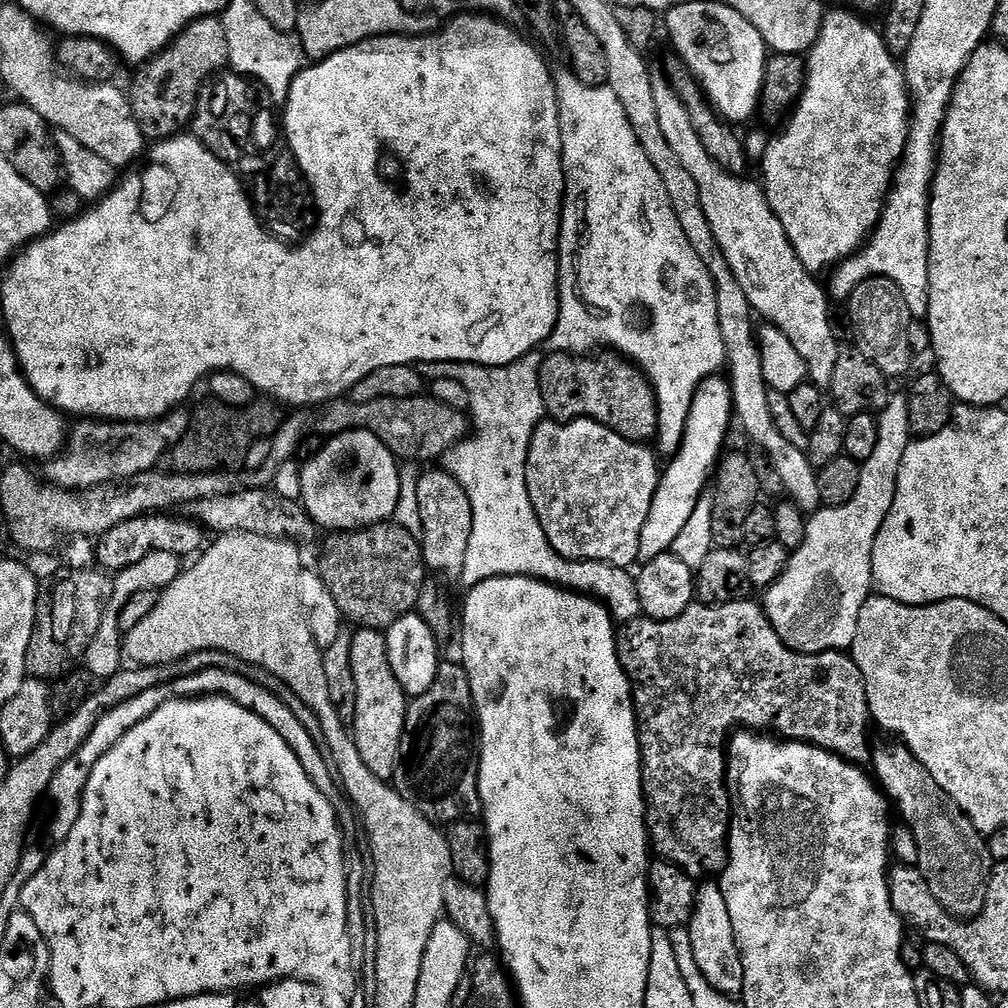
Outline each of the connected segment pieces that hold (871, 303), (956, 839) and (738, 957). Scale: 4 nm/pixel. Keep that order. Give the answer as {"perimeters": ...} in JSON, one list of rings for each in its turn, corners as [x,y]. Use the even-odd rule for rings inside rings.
{"perimeters":[[[[871,276],[858,285],[850,297],[852,316],[860,331],[863,351],[867,352],[876,365],[889,378],[904,376],[912,368],[912,319],[911,303],[904,297],[904,291],[885,276]]],[[[903,742],[892,743],[896,744],[886,745],[881,752],[879,749],[876,756],[879,783],[886,789],[895,807],[896,804],[900,807],[900,812],[920,847],[919,867],[938,889],[942,903],[956,916],[975,918],[988,905],[988,891],[992,885],[994,859],[989,841],[960,809],[959,800],[945,790],[935,774],[920,761],[919,756]]],[[[719,887],[708,888],[705,892],[703,889],[697,901],[697,910],[693,912],[690,921],[690,936],[694,941],[694,958],[701,975],[717,991],[725,994],[740,994],[736,992],[742,991],[743,988],[745,991],[746,969],[744,955],[740,952],[736,923],[732,921],[728,898]]]]}

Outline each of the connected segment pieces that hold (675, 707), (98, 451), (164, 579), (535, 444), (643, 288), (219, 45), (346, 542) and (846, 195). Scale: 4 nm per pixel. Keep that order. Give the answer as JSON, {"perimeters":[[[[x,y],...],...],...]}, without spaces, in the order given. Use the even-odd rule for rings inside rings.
{"perimeters":[[[[749,598],[747,600],[729,600],[726,604],[718,604],[715,602],[694,602],[688,609],[682,614],[678,614],[678,618],[670,618],[669,620],[655,620],[652,616],[641,615],[640,620],[632,620],[628,624],[628,629],[623,629],[622,632],[622,663],[624,665],[625,672],[628,673],[628,679],[632,682],[634,689],[634,699],[636,701],[636,711],[638,713],[639,723],[642,725],[642,731],[640,734],[640,742],[642,745],[642,763],[644,766],[644,774],[646,777],[646,803],[648,806],[648,834],[650,837],[650,844],[653,849],[656,848],[660,851],[659,855],[663,859],[668,860],[672,864],[677,864],[680,868],[684,869],[689,874],[697,874],[696,872],[716,872],[716,874],[723,873],[727,868],[729,862],[728,856],[728,835],[730,833],[730,813],[733,811],[734,804],[728,801],[728,756],[724,753],[724,747],[728,744],[728,735],[731,734],[735,728],[768,728],[772,724],[773,733],[779,734],[781,737],[789,740],[799,740],[805,744],[814,744],[820,748],[826,748],[829,751],[835,752],[839,756],[843,756],[845,759],[853,761],[861,766],[867,765],[867,760],[870,761],[874,756],[874,748],[872,750],[872,740],[868,737],[868,723],[873,723],[874,717],[872,715],[872,706],[868,703],[868,684],[864,681],[864,671],[860,668],[859,663],[855,659],[852,660],[848,657],[847,651],[841,650],[838,652],[819,652],[816,655],[812,655],[809,652],[799,652],[788,643],[784,637],[781,636],[776,625],[772,623],[772,620],[759,603],[755,604],[755,599]]],[[[173,410],[155,420],[105,420],[80,422],[76,437],[59,456],[51,457],[44,468],[47,483],[62,488],[93,488],[110,484],[113,480],[134,478],[143,472],[153,471],[160,459],[167,457],[172,448],[192,429],[193,417],[184,410]],[[92,424],[92,425],[88,425]],[[48,475],[48,476],[47,476]]],[[[155,552],[154,554],[146,554],[146,558],[142,558],[142,562],[134,562],[134,566],[121,570],[115,577],[112,587],[112,601],[108,604],[108,611],[104,614],[102,626],[88,647],[87,671],[93,672],[101,682],[121,672],[126,657],[122,647],[122,620],[117,614],[123,613],[126,602],[130,602],[130,598],[134,598],[134,594],[138,594],[138,590],[154,590],[155,588],[163,590],[170,587],[185,567],[185,561],[178,554]]],[[[545,418],[538,424],[529,446],[526,474],[537,514],[559,554],[566,559],[596,559],[619,568],[633,567],[632,563],[642,556],[650,510],[656,501],[662,477],[662,464],[656,461],[657,453],[652,453],[648,447],[644,442],[627,440],[596,420],[557,422]]],[[[564,66],[561,72],[557,71],[555,73],[554,79],[556,81],[556,96],[560,99],[560,129],[562,130],[562,146],[564,147],[564,214],[560,221],[560,250],[565,261],[572,260],[572,292],[565,291],[561,297],[560,304],[560,318],[556,323],[556,328],[552,332],[550,337],[551,347],[556,350],[567,350],[573,354],[588,354],[593,350],[615,350],[619,355],[637,363],[641,368],[644,369],[648,374],[648,379],[652,381],[652,387],[656,390],[656,395],[658,397],[658,403],[660,406],[660,423],[661,430],[658,434],[658,441],[660,440],[659,451],[665,452],[668,458],[675,456],[676,452],[680,449],[680,444],[684,441],[685,429],[689,426],[689,412],[693,407],[693,400],[696,397],[696,392],[699,391],[700,385],[708,379],[709,376],[715,376],[721,371],[720,367],[723,369],[725,367],[728,351],[724,345],[724,338],[722,336],[722,326],[720,325],[720,315],[718,314],[718,294],[716,293],[716,280],[712,276],[712,272],[708,269],[705,257],[699,256],[694,250],[694,246],[689,242],[686,230],[682,230],[682,222],[678,218],[678,214],[674,206],[672,205],[672,199],[670,194],[666,190],[664,185],[664,179],[660,176],[659,170],[656,169],[656,164],[652,161],[636,131],[634,126],[618,94],[611,88],[611,86],[589,86],[587,84],[581,83],[580,79],[576,77],[576,73],[572,71],[571,67]]],[[[219,15],[204,16],[188,24],[163,52],[137,71],[140,73],[132,84],[132,92],[130,88],[130,103],[136,119],[141,125],[152,127],[160,138],[187,129],[196,114],[196,104],[206,81],[229,67],[229,56],[228,30]]],[[[385,522],[333,537],[320,564],[324,575],[321,577],[336,597],[341,612],[351,623],[353,620],[353,625],[387,630],[398,618],[417,611],[419,596],[430,575],[424,563],[424,545],[417,533],[406,530],[401,524]]],[[[836,8],[827,13],[824,26],[820,31],[820,37],[806,56],[806,79],[804,82],[804,93],[800,95],[794,111],[788,117],[788,125],[784,128],[781,136],[776,136],[768,144],[768,149],[764,152],[764,180],[763,187],[768,194],[768,200],[772,208],[778,214],[780,221],[787,230],[792,243],[796,247],[801,262],[808,267],[808,271],[813,274],[827,273],[835,269],[841,260],[847,260],[849,256],[856,255],[861,248],[867,245],[870,237],[880,225],[880,219],[884,214],[884,207],[888,203],[888,195],[892,190],[896,174],[900,168],[904,155],[908,150],[908,132],[912,126],[912,111],[914,100],[910,95],[908,77],[905,69],[896,65],[897,57],[888,49],[887,42],[883,35],[876,32],[860,16],[855,16],[852,12],[847,12],[844,8]]]]}

